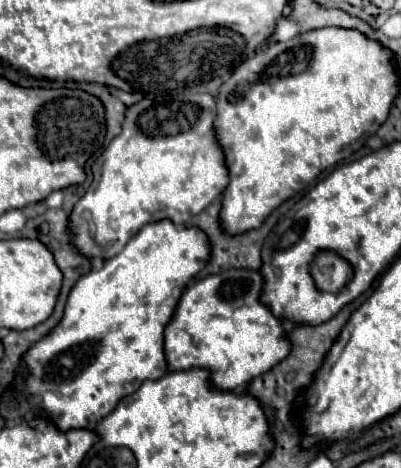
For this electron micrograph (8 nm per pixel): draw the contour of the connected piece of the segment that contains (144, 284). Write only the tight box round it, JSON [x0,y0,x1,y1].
[23,221,209,431]

